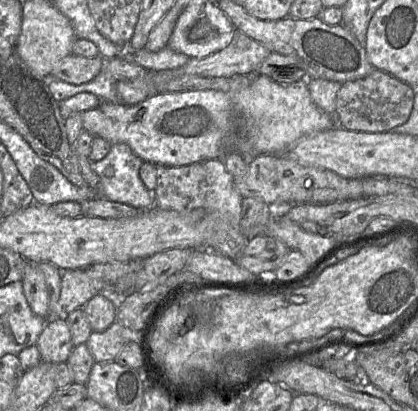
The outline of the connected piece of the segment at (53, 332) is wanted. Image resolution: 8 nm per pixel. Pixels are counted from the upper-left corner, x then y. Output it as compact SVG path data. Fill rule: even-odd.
M65 317L47 318L46 325L36 342L43 361L66 362L73 350L74 345Z

